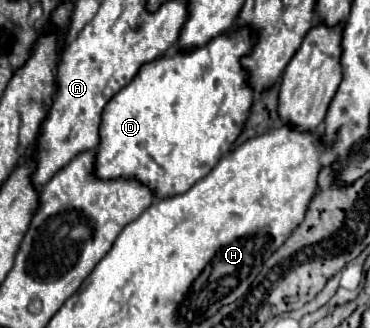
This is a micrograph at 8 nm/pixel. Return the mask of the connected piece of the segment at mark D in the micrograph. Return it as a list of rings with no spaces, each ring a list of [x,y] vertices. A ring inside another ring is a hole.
[[[243,27],[243,29],[239,29],[239,31],[235,33],[235,37],[229,37],[229,33],[223,33],[223,35],[211,39],[203,49],[193,49],[193,51],[189,51],[189,53],[177,53],[177,55],[173,55],[173,57],[169,57],[169,59],[163,57],[163,59],[157,59],[157,61],[151,61],[151,63],[143,65],[141,71],[137,73],[137,77],[135,77],[125,89],[121,89],[121,91],[105,105],[105,109],[103,109],[101,127],[99,127],[101,145],[99,145],[99,149],[95,151],[93,175],[95,175],[97,179],[103,179],[103,181],[107,181],[107,179],[135,179],[135,181],[147,185],[147,187],[153,191],[153,195],[159,197],[159,199],[161,199],[161,197],[175,197],[177,193],[189,191],[201,177],[205,177],[205,175],[213,169],[213,165],[217,165],[217,161],[221,159],[221,155],[225,155],[225,153],[231,149],[233,141],[235,141],[235,139],[239,137],[239,133],[241,133],[241,127],[243,127],[243,123],[245,123],[245,119],[247,119],[247,113],[249,113],[249,107],[251,107],[251,103],[253,103],[253,89],[245,83],[245,81],[247,81],[247,71],[241,67],[239,59],[251,51],[253,43],[255,43],[255,37],[251,37],[251,31],[249,31],[247,27]]]

